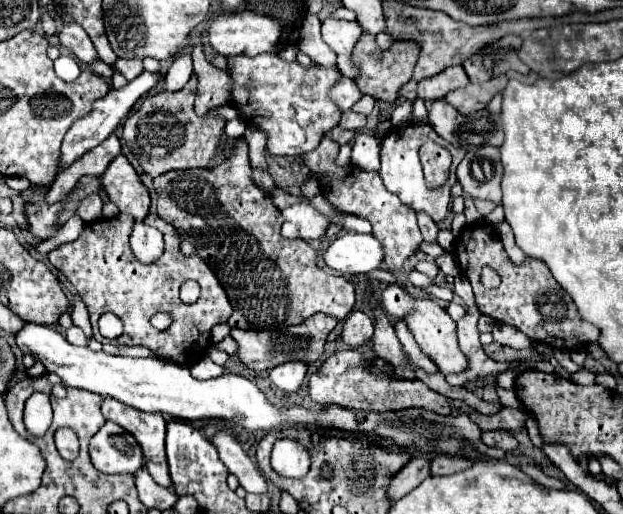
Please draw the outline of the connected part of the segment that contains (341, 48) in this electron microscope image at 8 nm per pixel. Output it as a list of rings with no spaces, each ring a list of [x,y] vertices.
[[[327,17],[323,21],[323,39],[337,53],[337,67],[343,75],[355,77],[355,67],[351,63],[351,51],[359,41],[363,29],[357,21],[339,21]]]

